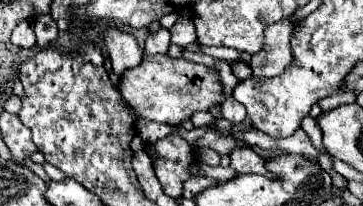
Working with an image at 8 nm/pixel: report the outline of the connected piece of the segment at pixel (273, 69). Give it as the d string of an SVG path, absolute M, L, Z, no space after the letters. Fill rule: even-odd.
M280 19L264 31L264 47L260 53L252 55L250 67L256 77L276 77L282 75L292 63L290 39L300 21Z

